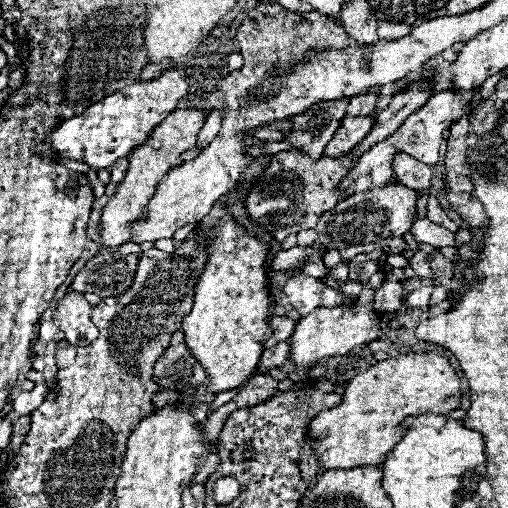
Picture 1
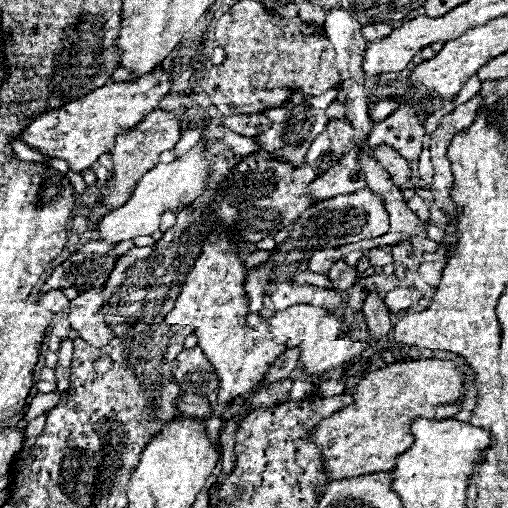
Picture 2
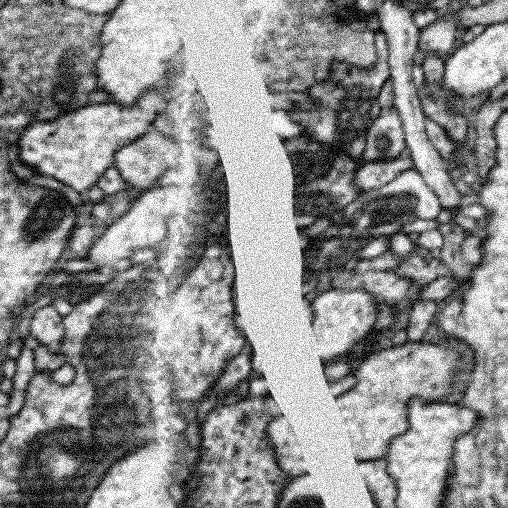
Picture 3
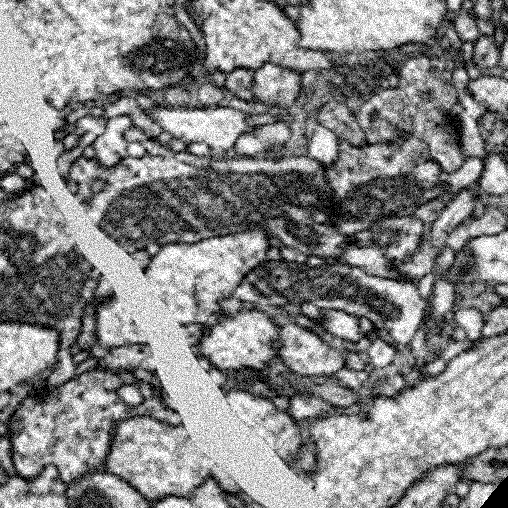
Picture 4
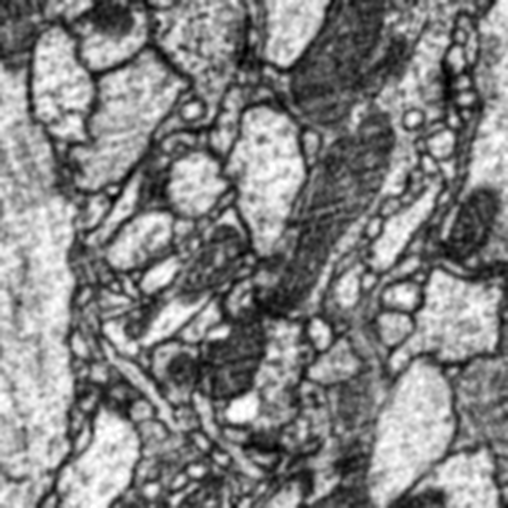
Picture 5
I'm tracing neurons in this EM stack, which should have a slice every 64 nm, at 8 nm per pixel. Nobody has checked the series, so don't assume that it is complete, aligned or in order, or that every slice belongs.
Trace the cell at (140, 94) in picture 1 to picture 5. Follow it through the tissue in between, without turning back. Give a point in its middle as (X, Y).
(458, 319)

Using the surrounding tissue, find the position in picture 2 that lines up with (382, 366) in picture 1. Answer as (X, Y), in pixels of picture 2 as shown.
(399, 368)

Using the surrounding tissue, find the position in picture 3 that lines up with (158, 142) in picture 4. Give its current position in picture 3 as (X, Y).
(100, 280)

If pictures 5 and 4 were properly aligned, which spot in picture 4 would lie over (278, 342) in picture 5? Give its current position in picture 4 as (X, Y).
(344, 172)

